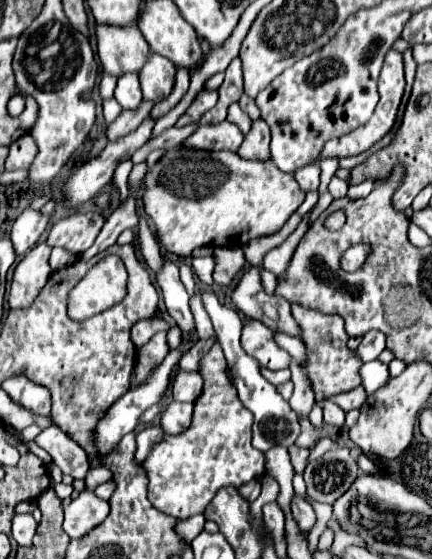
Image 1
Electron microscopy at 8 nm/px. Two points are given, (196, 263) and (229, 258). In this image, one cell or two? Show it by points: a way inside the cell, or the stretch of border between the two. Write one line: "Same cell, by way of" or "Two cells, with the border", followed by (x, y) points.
Two cells, with the border (212, 256), (214, 258), (214, 263), (216, 263), (216, 265), (214, 265), (214, 273), (212, 273), (215, 285)

